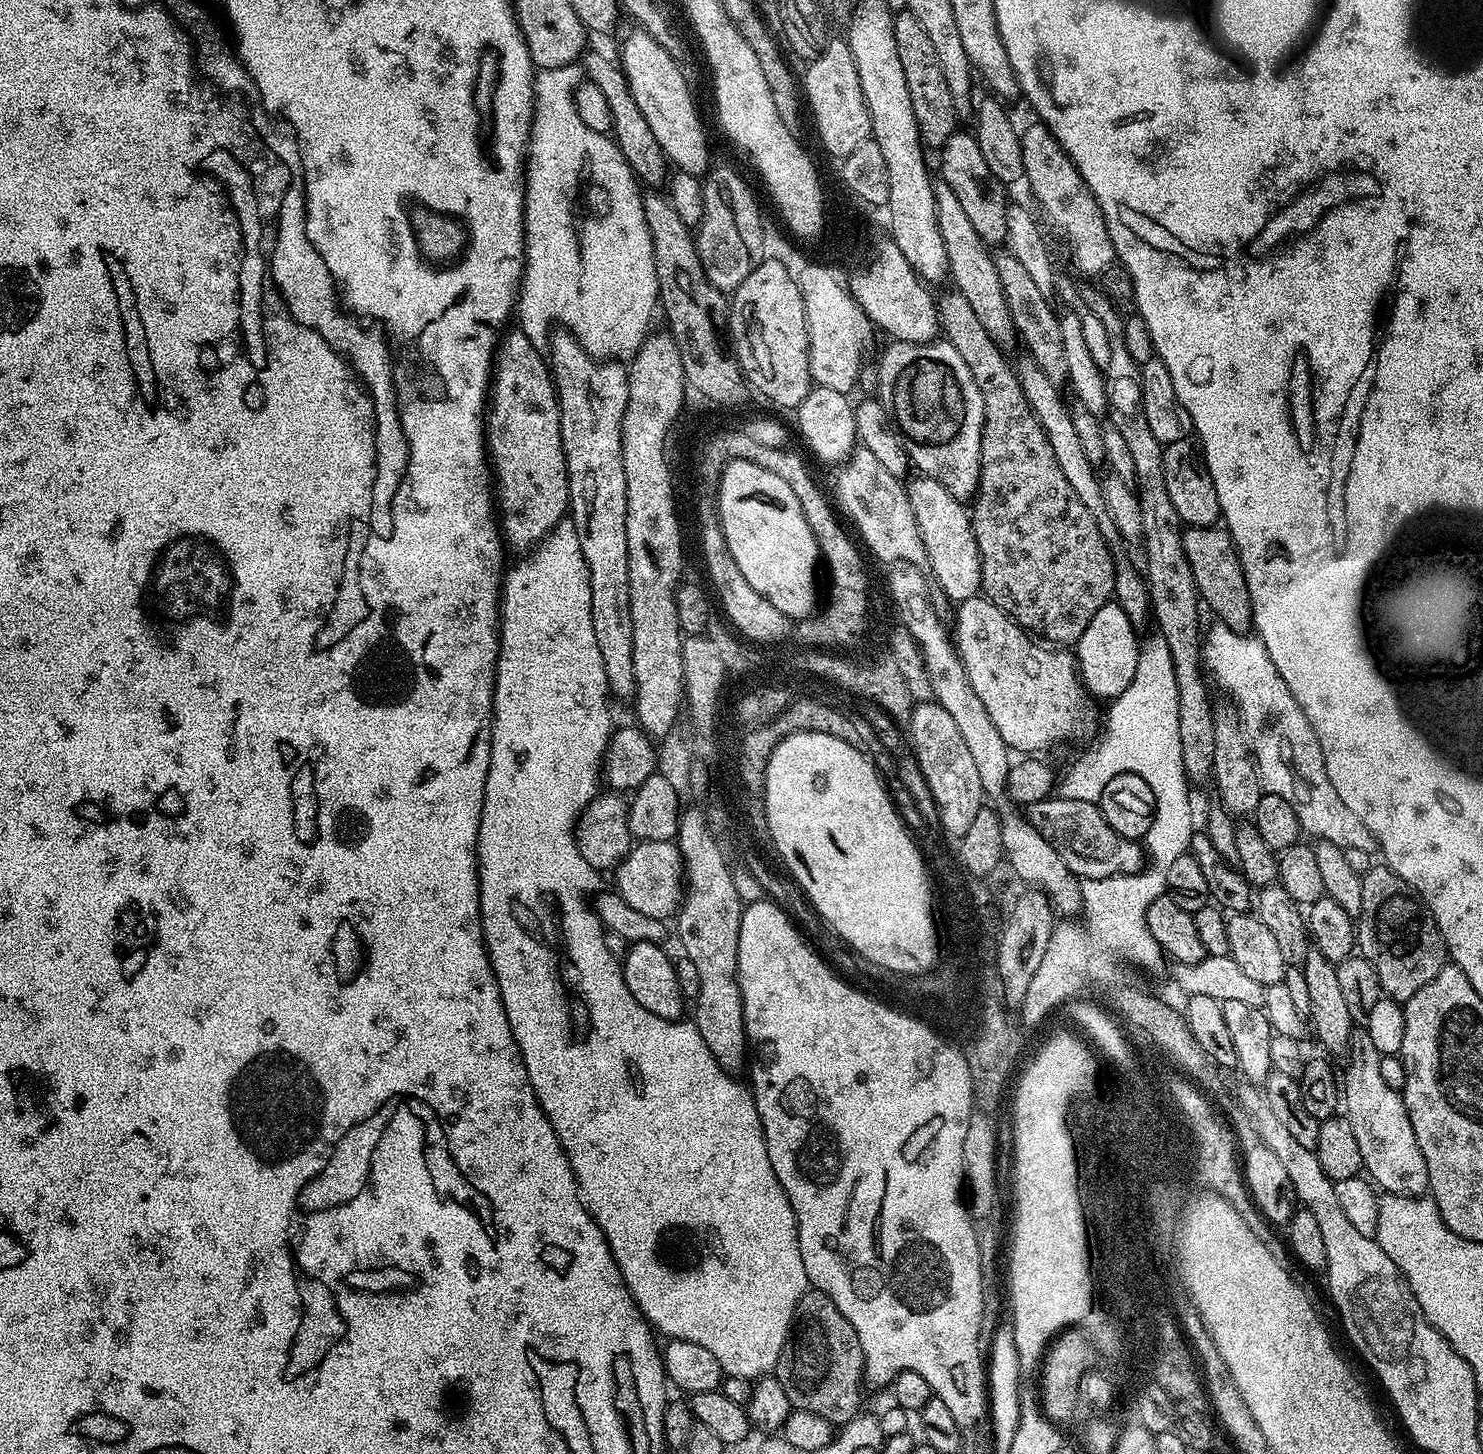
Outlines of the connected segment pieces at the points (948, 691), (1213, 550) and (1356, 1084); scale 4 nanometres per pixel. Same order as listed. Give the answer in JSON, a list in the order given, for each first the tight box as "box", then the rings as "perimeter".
[{"box":[888,562,1010,797],"perimeter":[[[907,562],[901,563],[899,566],[893,567],[896,568],[892,573],[888,576],[888,588],[892,591],[892,600],[896,603],[896,612],[900,617],[898,617],[899,623],[904,624],[906,626],[906,630],[910,632],[913,636],[917,647],[920,648],[921,656],[925,662],[925,673],[929,676],[930,686],[932,687],[931,695],[934,697],[935,703],[940,704],[942,706],[942,710],[946,710],[946,714],[950,714],[950,718],[954,718],[954,722],[958,725],[958,734],[962,734],[962,739],[966,741],[966,746],[970,749],[970,758],[974,758],[974,767],[978,769],[978,782],[982,782],[982,790],[989,797],[992,796],[1001,796],[1003,797],[1005,793],[1008,791],[1008,769],[1010,767],[1010,759],[1008,760],[1008,756],[1010,757],[1010,749],[1008,744],[1002,738],[1002,734],[998,734],[998,726],[994,726],[994,722],[990,722],[990,714],[986,714],[986,708],[982,706],[982,702],[978,699],[978,694],[974,694],[974,686],[970,686],[970,682],[966,678],[966,670],[964,669],[964,663],[960,660],[960,653],[957,652],[953,639],[950,637],[950,632],[944,629],[944,624],[940,621],[940,616],[936,613],[936,608],[932,605],[932,600],[928,597],[928,584],[929,581],[926,579],[924,581],[924,576],[919,567],[914,564],[910,564]]]},{"box":[1182,526,1252,633],"perimeter":[[[1188,526],[1183,529],[1182,550],[1186,552],[1186,562],[1190,562],[1190,570],[1194,574],[1196,591],[1205,605],[1212,607],[1215,619],[1225,624],[1230,630],[1247,633],[1252,628],[1252,607],[1250,596],[1246,590],[1246,582],[1242,574],[1240,559],[1236,547],[1230,538],[1228,529],[1223,526]]]},{"box":[1342,1030,1428,1197],"perimeter":[[[1367,1030],[1353,1031],[1347,1056],[1344,1072],[1342,1068],[1342,1112],[1358,1138],[1367,1179],[1385,1193],[1423,1197],[1428,1192],[1426,1158],[1418,1150],[1418,1138],[1414,1138],[1414,1126],[1410,1126],[1403,1095],[1382,1079],[1381,1054],[1374,1050]]]}]

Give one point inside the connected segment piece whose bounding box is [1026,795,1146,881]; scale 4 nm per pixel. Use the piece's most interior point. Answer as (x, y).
(1092, 849)

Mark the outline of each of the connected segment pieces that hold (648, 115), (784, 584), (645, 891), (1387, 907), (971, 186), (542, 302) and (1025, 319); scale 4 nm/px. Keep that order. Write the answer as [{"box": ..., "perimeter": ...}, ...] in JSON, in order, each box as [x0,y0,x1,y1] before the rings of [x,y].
[{"box":[618,31,710,177],"perimeter":[[[635,31],[625,38],[618,55],[620,69],[628,79],[630,94],[634,94],[634,102],[638,102],[642,118],[646,118],[654,138],[658,138],[658,146],[662,146],[669,161],[681,172],[703,177],[710,167],[708,140],[704,137],[704,124],[696,113],[692,92],[675,58],[671,56],[673,53],[654,42],[649,32]]]},{"box":[718,460,818,621],"perimeter":[[[730,460],[720,473],[718,485],[718,523],[724,531],[726,546],[738,562],[738,570],[742,570],[746,582],[770,602],[770,606],[778,606],[782,614],[793,621],[803,621],[817,611],[816,605],[816,564],[818,568],[818,545],[816,535],[810,530],[806,518],[802,514],[802,506],[798,506],[798,498],[794,498],[794,490],[778,478],[778,474],[770,474],[762,466],[749,460]]]},{"box":[614,840,686,921],"perimeter":[[[672,840],[639,841],[616,865],[614,875],[616,875],[615,891],[619,892],[622,898],[626,898],[626,902],[634,910],[663,921],[679,913],[686,887],[684,860],[680,857],[680,847]]]},{"box":[1354,866,1450,1002],"perimeter":[[[1372,866],[1360,877],[1362,910],[1354,920],[1356,948],[1374,966],[1381,993],[1389,1000],[1403,1002],[1414,998],[1449,963],[1450,957],[1431,912],[1413,895],[1405,880],[1387,866],[1379,867]]]},{"box":[938,130,1009,246],"perimeter":[[[958,130],[938,150],[940,156],[939,179],[954,190],[954,195],[958,198],[958,203],[964,207],[966,215],[970,217],[970,222],[974,225],[974,230],[978,230],[978,238],[982,238],[989,246],[1000,246],[1004,244],[1006,238],[1006,210],[1009,201],[1004,200],[1005,189],[999,180],[990,174],[990,166],[986,166],[982,158],[982,149],[978,146],[975,135],[971,131],[964,132]]]},{"box":[518,63,660,360],"perimeter":[[[579,63],[566,66],[542,68],[535,73],[532,82],[532,129],[528,132],[526,149],[526,167],[524,169],[524,278],[522,291],[518,296],[518,316],[520,312],[519,331],[525,332],[535,348],[547,349],[550,344],[550,329],[557,320],[561,329],[575,336],[576,341],[597,360],[620,358],[623,352],[634,352],[644,342],[649,333],[648,323],[652,320],[652,311],[657,311],[660,291],[658,290],[658,274],[654,266],[654,250],[650,230],[646,226],[644,198],[638,177],[632,173],[631,166],[626,162],[620,148],[611,135],[590,130],[578,112],[574,110],[572,89],[579,86],[582,79],[582,68]]]},{"box":[993,250,1068,389],"perimeter":[[[1000,250],[993,255],[994,270],[998,270],[998,279],[1002,281],[1002,294],[1006,294],[1006,306],[1010,306],[1010,318],[1016,327],[1019,343],[1024,343],[1027,355],[1036,361],[1038,370],[1050,378],[1056,389],[1063,389],[1068,383],[1066,358],[1062,354],[1062,332],[1060,316],[1052,309],[1053,305],[1042,298],[1037,284],[1030,278],[1030,273],[1018,263],[1018,258],[1007,250]]]}]

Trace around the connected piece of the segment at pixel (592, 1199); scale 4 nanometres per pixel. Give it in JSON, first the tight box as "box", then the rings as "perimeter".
{"box":[476,518,810,1378],"perimeter":[[[568,518],[560,520],[555,528],[521,560],[524,561],[517,568],[509,567],[507,569],[502,581],[500,623],[498,625],[500,652],[496,655],[496,683],[492,686],[490,770],[486,774],[486,790],[484,791],[484,801],[482,802],[480,825],[478,826],[478,842],[476,843],[476,873],[480,876],[480,921],[482,922],[482,930],[484,931],[484,944],[488,948],[488,961],[492,963],[492,972],[498,982],[500,1001],[506,1010],[506,1018],[510,1022],[510,1030],[512,1031],[514,1042],[522,1054],[522,1062],[526,1066],[526,1074],[528,1075],[530,1086],[536,1095],[536,1101],[539,1102],[540,1109],[546,1114],[546,1118],[550,1122],[550,1126],[554,1130],[558,1142],[564,1148],[566,1158],[570,1162],[572,1173],[576,1179],[576,1188],[580,1192],[580,1200],[583,1202],[585,1210],[592,1215],[593,1222],[602,1230],[602,1234],[612,1251],[614,1262],[618,1266],[618,1270],[622,1274],[622,1278],[626,1282],[630,1294],[636,1299],[636,1304],[640,1308],[640,1315],[648,1321],[653,1329],[659,1332],[660,1328],[661,1333],[659,1332],[659,1335],[661,1337],[664,1335],[664,1338],[668,1340],[694,1342],[698,1346],[705,1348],[705,1350],[710,1350],[710,1354],[714,1354],[714,1358],[718,1358],[720,1369],[724,1371],[725,1376],[747,1376],[749,1378],[767,1376],[775,1369],[778,1358],[784,1349],[784,1344],[788,1340],[788,1333],[792,1330],[798,1302],[810,1288],[806,1266],[802,1266],[802,1250],[798,1246],[798,1230],[796,1229],[794,1210],[790,1206],[790,1198],[786,1198],[786,1190],[782,1190],[782,1182],[778,1182],[778,1178],[774,1174],[774,1166],[770,1166],[770,1154],[766,1154],[766,1138],[762,1130],[762,1122],[758,1118],[758,1110],[756,1109],[756,1103],[752,1100],[751,1091],[745,1085],[743,1088],[736,1081],[733,1073],[726,1071],[714,1058],[714,1054],[710,1054],[710,1046],[706,1046],[706,1042],[702,1042],[702,1034],[690,1030],[689,1025],[687,1028],[684,1022],[658,1018],[658,1014],[650,1014],[650,1010],[646,1010],[642,1006],[638,1006],[638,1002],[634,1002],[634,994],[630,994],[630,990],[626,990],[621,961],[617,957],[615,960],[612,957],[611,950],[608,949],[609,937],[606,935],[606,929],[600,923],[600,919],[596,917],[596,913],[590,907],[589,901],[588,904],[584,901],[588,896],[588,892],[590,896],[590,894],[595,893],[601,887],[601,873],[594,866],[590,866],[590,862],[586,862],[586,858],[582,858],[582,854],[578,850],[578,846],[576,845],[576,822],[580,819],[584,809],[588,807],[588,803],[596,799],[598,795],[596,787],[602,784],[604,752],[608,749],[608,739],[612,737],[614,731],[612,716],[608,713],[608,700],[610,701],[608,679],[606,678],[604,663],[602,662],[602,654],[598,651],[598,642],[594,638],[594,622],[592,621],[592,607],[590,606],[590,570],[586,566],[586,558],[582,558],[582,546],[578,546],[578,534],[574,530],[571,519]]]}

